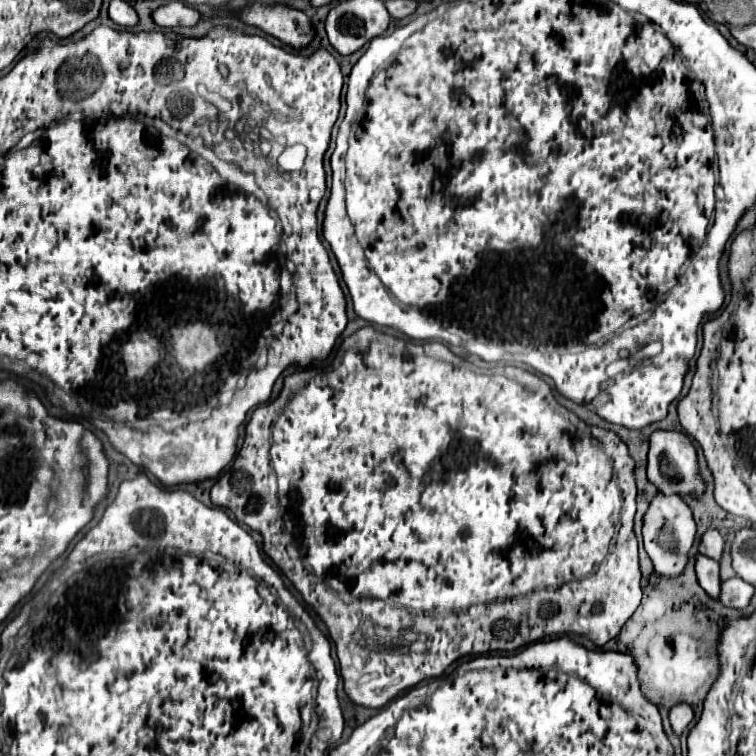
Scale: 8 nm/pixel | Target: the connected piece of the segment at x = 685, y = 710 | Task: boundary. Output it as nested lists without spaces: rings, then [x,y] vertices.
[[[679,703],[679,705],[675,705],[675,707],[669,711],[669,719],[671,719],[673,733],[675,733],[675,735],[681,735],[681,733],[689,727],[689,723],[693,721],[693,711],[691,711],[689,705]]]

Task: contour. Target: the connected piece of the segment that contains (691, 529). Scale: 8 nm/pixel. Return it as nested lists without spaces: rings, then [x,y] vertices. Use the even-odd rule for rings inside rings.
[[[657,495],[651,501],[651,507],[645,515],[645,525],[643,525],[643,543],[645,551],[653,561],[653,567],[659,575],[663,577],[677,577],[683,573],[687,561],[689,561],[689,551],[697,541],[697,527],[691,515],[691,509],[683,503],[679,495]]]

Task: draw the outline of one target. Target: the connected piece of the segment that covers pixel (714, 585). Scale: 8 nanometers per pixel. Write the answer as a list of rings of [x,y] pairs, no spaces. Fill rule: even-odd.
[[[699,555],[697,557],[697,565],[695,565],[695,571],[697,571],[697,579],[699,579],[699,585],[707,591],[707,595],[715,601],[719,601],[719,593],[721,593],[721,579],[719,579],[719,563],[709,559],[709,557],[703,557]]]

